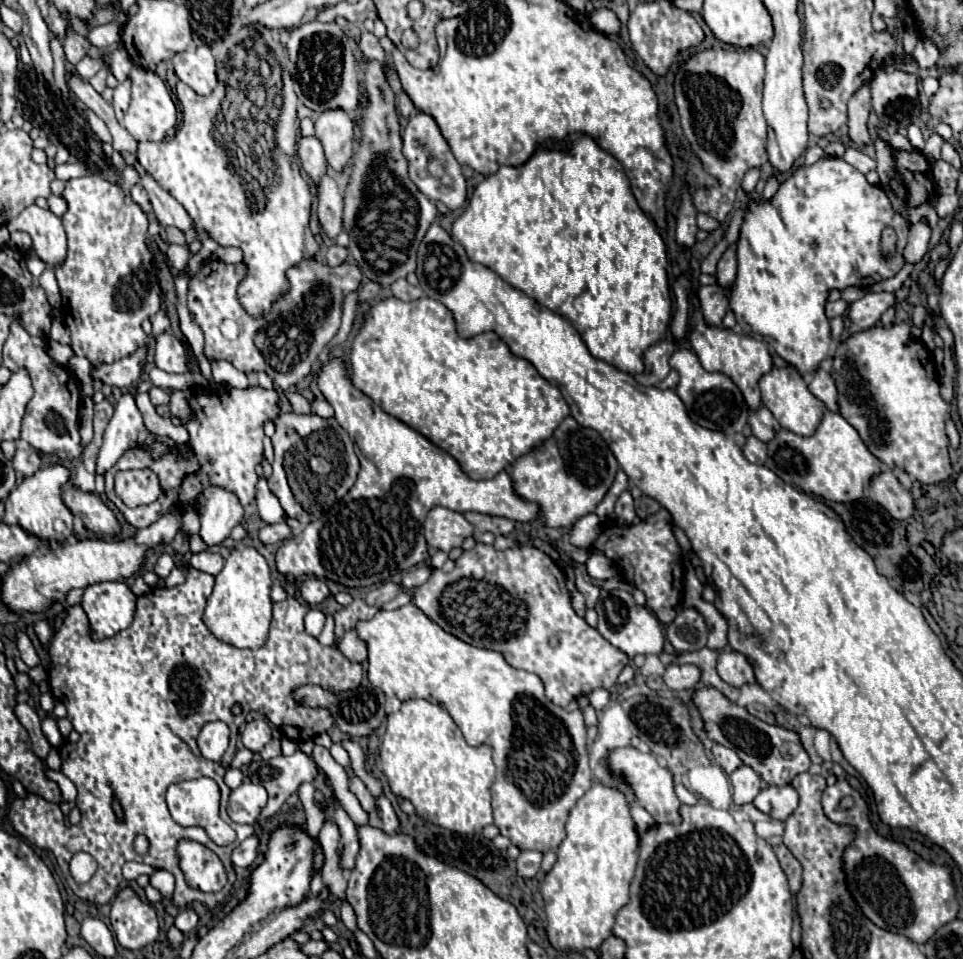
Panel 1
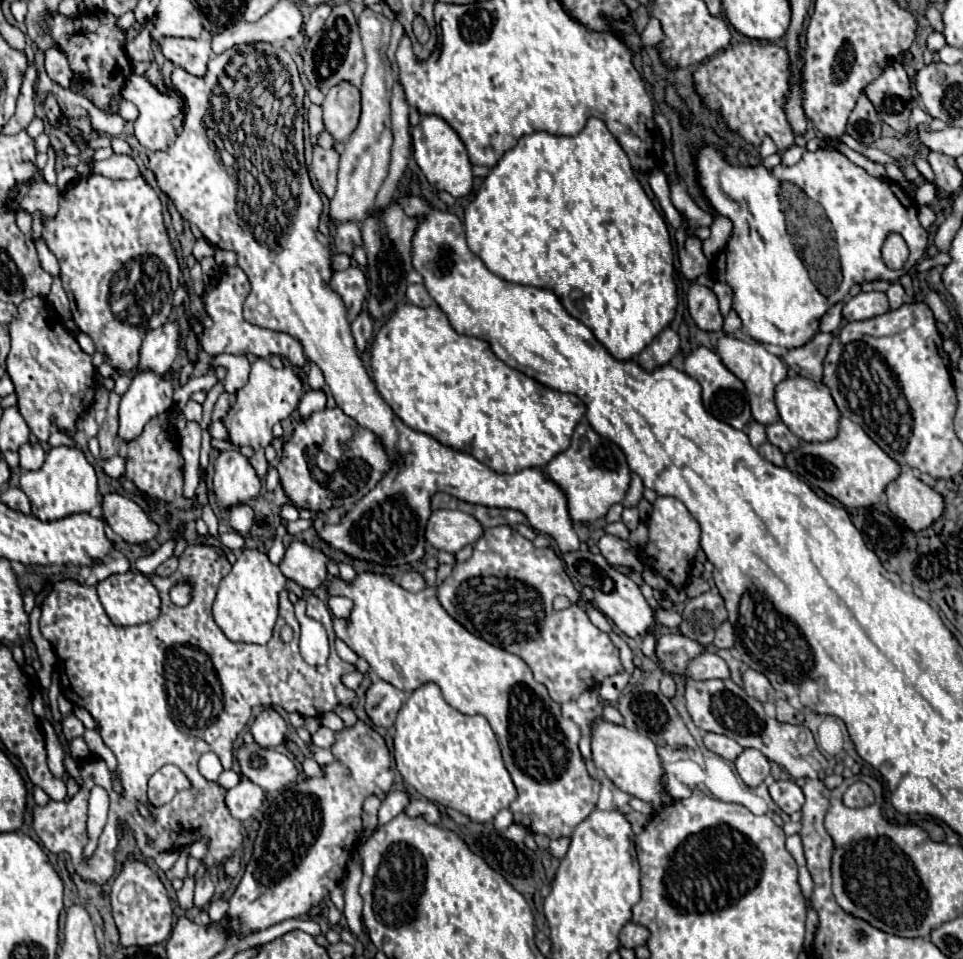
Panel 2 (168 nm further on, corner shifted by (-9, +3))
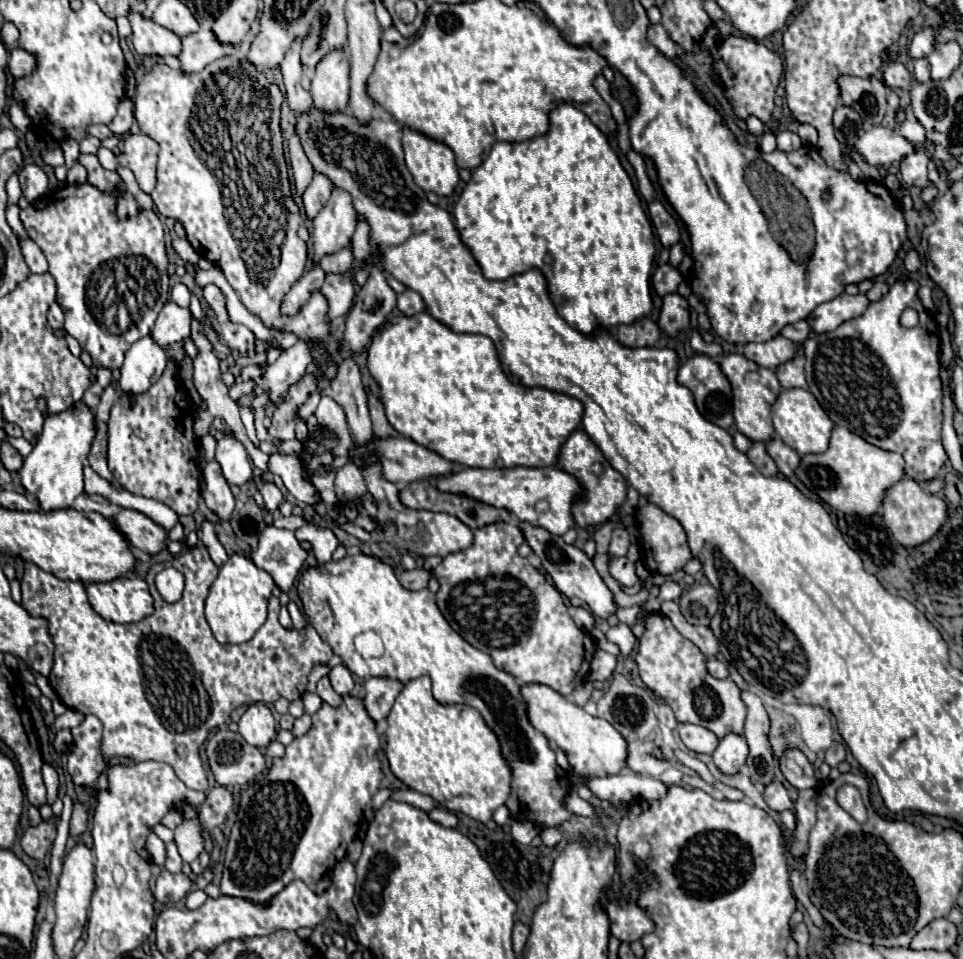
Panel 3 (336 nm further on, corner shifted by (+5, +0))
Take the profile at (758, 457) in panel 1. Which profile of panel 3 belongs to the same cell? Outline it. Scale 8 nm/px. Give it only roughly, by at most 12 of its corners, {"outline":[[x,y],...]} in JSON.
{"outline":[[762,442],[746,452],[750,462],[764,474],[776,476],[778,468]]}

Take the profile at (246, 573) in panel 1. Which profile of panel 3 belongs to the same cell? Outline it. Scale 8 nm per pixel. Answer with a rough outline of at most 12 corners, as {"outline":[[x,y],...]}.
{"outline":[[232,554],[204,612],[220,644],[248,642],[276,584]]}

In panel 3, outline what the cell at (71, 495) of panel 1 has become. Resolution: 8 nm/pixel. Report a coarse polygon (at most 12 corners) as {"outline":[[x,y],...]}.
{"outline":[[136,510],[112,516],[130,546],[156,554],[166,532]]}

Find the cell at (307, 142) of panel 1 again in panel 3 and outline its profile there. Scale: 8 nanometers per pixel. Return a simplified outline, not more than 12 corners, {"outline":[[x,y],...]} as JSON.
{"outline":[[316,174],[304,190],[304,208],[314,218],[328,202],[332,182]]}

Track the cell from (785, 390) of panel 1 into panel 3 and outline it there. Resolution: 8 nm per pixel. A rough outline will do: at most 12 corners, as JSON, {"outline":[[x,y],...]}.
{"outline":[[804,388],[772,404],[776,436],[800,454],[828,448],[832,420]]}

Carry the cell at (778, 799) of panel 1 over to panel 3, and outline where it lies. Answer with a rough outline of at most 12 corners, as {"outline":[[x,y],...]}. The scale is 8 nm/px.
{"outline":[[780,782],[764,788],[766,804],[776,810],[792,810],[788,790]]}

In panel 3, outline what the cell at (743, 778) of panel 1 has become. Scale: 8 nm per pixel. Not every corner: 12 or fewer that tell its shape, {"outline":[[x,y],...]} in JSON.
{"outline":[[724,736],[712,754],[728,776],[742,772],[748,744],[742,736]]}

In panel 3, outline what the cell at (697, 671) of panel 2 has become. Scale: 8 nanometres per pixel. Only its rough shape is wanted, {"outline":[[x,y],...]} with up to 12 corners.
{"outline":[[716,658],[706,660],[706,670],[714,678],[728,678],[728,668]]}

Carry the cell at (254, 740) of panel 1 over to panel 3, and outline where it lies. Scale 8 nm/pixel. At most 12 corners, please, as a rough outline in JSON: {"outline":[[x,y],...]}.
{"outline":[[252,704],[238,722],[248,744],[266,748],[276,738],[272,712]]}

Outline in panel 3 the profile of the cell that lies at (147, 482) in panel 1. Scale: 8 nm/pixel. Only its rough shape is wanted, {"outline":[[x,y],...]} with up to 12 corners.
{"outline":[[168,360],[108,420],[120,486],[178,516],[200,500],[194,410]]}

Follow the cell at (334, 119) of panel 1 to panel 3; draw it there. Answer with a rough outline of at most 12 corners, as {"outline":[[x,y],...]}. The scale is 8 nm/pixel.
{"outline":[[344,50],[316,66],[310,94],[316,110],[346,112]]}

